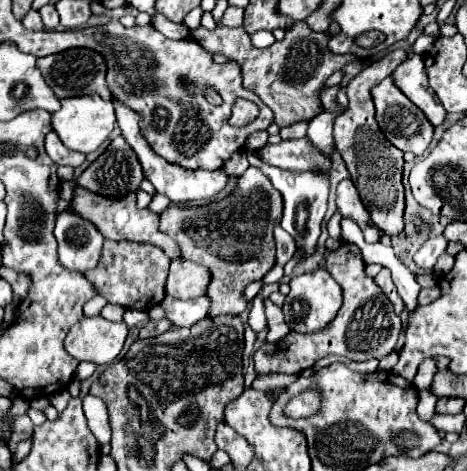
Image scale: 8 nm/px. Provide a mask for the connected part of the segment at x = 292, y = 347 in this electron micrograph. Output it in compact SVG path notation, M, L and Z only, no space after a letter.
M344 243L326 259L326 271L344 291L344 303L336 319L318 333L302 335L290 331L278 343L264 343L254 353L256 373L300 373L302 369L312 367L318 359L328 355L342 355L352 361L366 361L366 359L382 359L394 351L402 321L394 313L392 303L378 291L374 279L366 277L360 249L352 243Z

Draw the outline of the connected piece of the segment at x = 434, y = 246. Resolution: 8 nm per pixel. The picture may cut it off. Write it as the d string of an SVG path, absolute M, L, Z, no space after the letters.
M440 235L440 237L434 237L434 239L428 239L428 241L418 249L418 253L414 255L414 263L416 263L422 271L430 273L432 267L434 267L434 263L436 263L436 259L440 257L440 253L446 251L446 245L448 245L448 241L446 241L442 235Z

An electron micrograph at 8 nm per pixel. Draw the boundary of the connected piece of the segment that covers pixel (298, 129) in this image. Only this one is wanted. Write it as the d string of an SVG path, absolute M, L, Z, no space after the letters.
M300 121L300 123L294 123L290 127L284 127L280 129L280 137L282 139L298 139L298 137L304 137L306 135L306 121Z

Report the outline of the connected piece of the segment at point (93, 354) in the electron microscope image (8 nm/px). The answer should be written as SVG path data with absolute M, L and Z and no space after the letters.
M84 317L70 327L64 347L78 361L110 365L124 347L126 323L112 323L104 317Z

